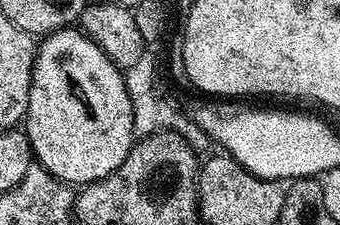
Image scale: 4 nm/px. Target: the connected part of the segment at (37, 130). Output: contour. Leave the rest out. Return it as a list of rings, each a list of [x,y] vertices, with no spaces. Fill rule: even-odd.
[[[72,25],[60,27],[39,40],[36,64],[32,66],[26,130],[35,162],[69,185],[104,179],[126,161],[134,142],[132,133],[137,130],[126,75],[83,30]]]

